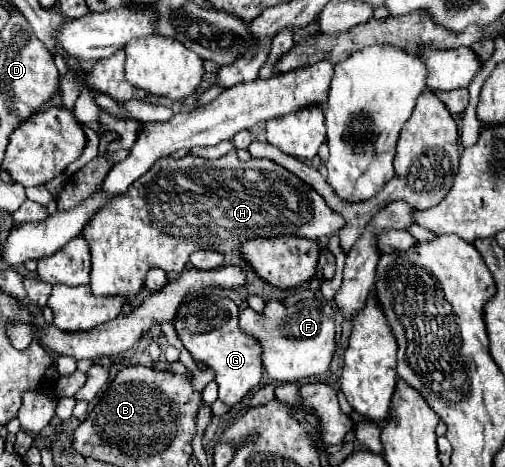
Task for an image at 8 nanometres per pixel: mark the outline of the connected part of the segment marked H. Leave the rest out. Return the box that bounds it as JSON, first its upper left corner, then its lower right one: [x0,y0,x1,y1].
[84,151,344,305]

